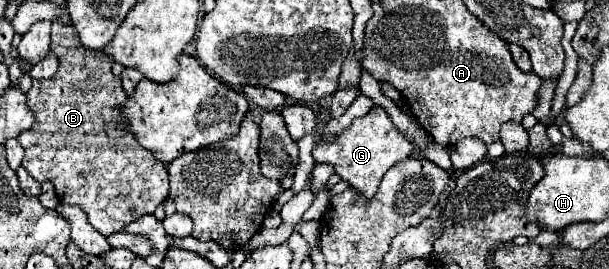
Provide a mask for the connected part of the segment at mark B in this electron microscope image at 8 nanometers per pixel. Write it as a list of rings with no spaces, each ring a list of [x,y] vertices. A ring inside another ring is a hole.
[[[53,22],[51,50],[53,50],[53,54],[59,58],[59,70],[55,72],[55,76],[51,76],[51,78],[47,78],[47,80],[37,80],[37,82],[33,82],[31,90],[27,92],[27,106],[31,108],[35,122],[33,122],[31,130],[23,132],[23,134],[17,138],[17,140],[21,142],[21,146],[25,148],[23,168],[27,168],[29,174],[33,174],[39,182],[53,182],[55,194],[59,196],[61,202],[79,204],[79,206],[87,212],[89,222],[95,226],[95,230],[99,230],[103,236],[121,232],[121,230],[125,230],[125,226],[131,224],[133,220],[139,220],[139,218],[145,216],[145,214],[153,214],[155,208],[169,196],[169,174],[167,174],[167,166],[161,166],[159,160],[153,160],[153,154],[145,152],[145,148],[141,148],[141,146],[133,140],[133,136],[129,136],[129,132],[121,132],[121,104],[125,104],[127,94],[125,94],[125,90],[121,88],[121,80],[119,80],[117,76],[113,76],[113,72],[111,72],[113,60],[109,60],[109,56],[105,56],[103,52],[93,52],[93,50],[85,48],[85,46],[79,42],[77,30],[75,30],[73,26],[65,26],[65,24],[61,24],[61,22]]]

